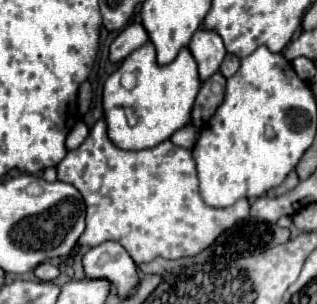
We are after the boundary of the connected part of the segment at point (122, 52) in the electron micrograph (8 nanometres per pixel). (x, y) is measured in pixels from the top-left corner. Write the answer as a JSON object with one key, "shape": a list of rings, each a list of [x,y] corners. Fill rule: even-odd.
{"shape":[[[132,24],[124,28],[124,32],[116,36],[114,42],[110,44],[110,62],[124,60],[128,54],[132,54],[136,48],[140,48],[146,42],[148,42],[148,34],[142,24]]]}

